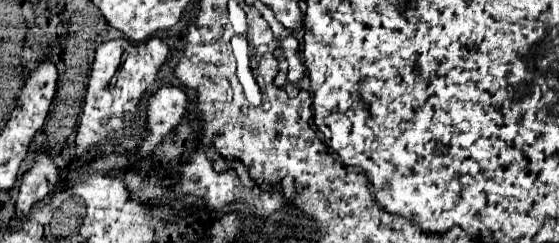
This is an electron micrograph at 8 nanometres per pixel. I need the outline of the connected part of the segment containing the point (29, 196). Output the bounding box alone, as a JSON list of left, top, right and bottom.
[16,152,60,216]

